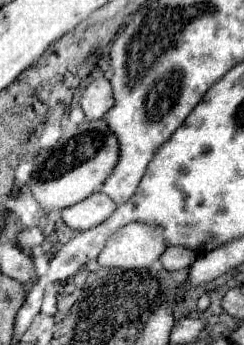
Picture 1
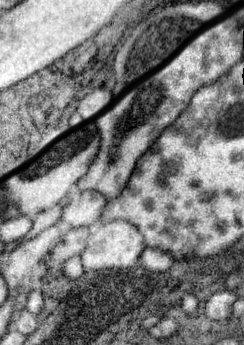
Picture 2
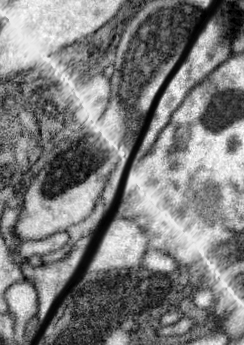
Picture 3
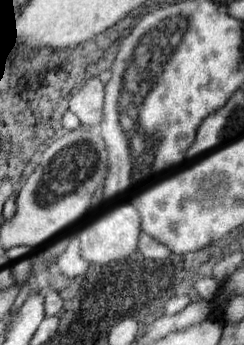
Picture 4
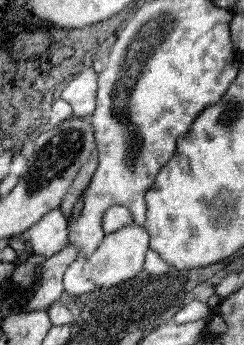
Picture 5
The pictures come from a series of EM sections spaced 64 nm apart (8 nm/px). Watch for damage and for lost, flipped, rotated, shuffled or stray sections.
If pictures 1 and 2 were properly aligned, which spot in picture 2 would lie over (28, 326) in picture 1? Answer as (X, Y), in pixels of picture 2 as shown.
(10, 318)

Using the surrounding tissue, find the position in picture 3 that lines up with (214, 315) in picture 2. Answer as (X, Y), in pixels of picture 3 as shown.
(226, 309)

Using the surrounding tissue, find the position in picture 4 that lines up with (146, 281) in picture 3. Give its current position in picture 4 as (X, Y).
(146, 269)

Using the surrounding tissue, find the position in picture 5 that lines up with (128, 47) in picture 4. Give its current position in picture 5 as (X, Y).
(123, 37)

